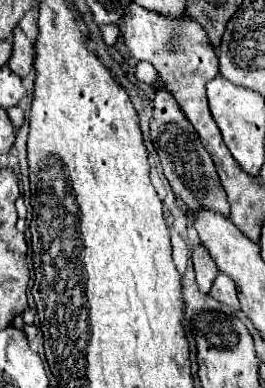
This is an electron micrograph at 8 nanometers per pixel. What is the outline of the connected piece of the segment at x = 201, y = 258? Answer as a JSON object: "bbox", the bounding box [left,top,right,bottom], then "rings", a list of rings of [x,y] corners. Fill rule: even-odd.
{"bbox":[192,246,218,294],"rings":[[[196,246],[192,252],[192,262],[194,262],[194,272],[196,272],[196,282],[200,292],[208,294],[212,288],[212,280],[218,274],[216,264],[212,262],[212,258],[208,258],[208,250],[204,250],[204,246]]]}

